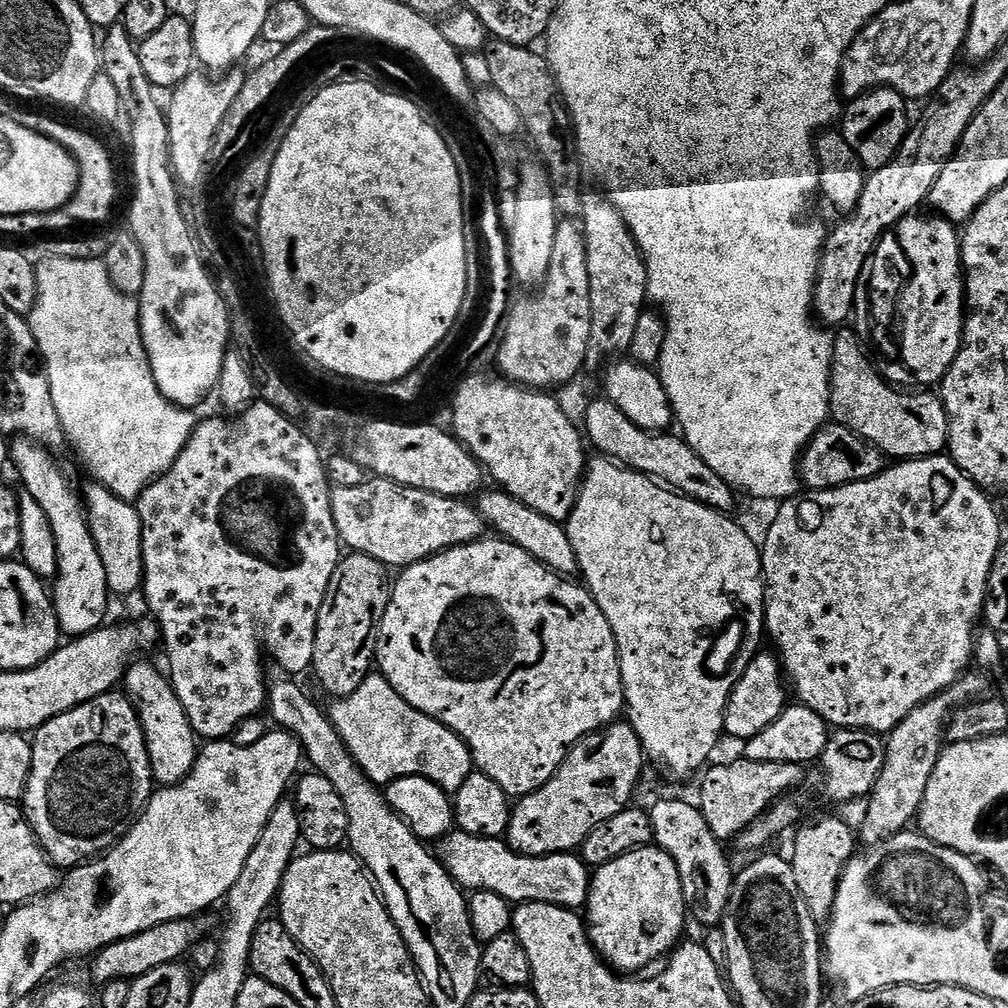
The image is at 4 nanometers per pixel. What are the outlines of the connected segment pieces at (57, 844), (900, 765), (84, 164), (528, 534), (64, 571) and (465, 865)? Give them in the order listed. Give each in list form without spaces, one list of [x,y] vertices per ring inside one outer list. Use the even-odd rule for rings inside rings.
[[[116,690],[106,692],[90,702],[79,704],[74,710],[66,710],[66,714],[50,718],[31,737],[32,765],[22,811],[36,841],[57,869],[71,870],[107,853],[128,833],[152,797],[152,767],[136,706],[127,695],[119,696],[118,693]]]
[[[979,671],[965,673],[945,691],[932,696],[920,704],[903,719],[902,723],[889,733],[885,741],[886,762],[882,774],[875,783],[875,790],[868,797],[866,812],[862,824],[858,826],[859,841],[865,847],[876,847],[885,840],[905,831],[919,815],[926,785],[933,776],[934,766],[944,749],[946,731],[954,713],[969,703],[983,699],[989,692],[989,677]]]
[[[36,112],[32,117],[27,117],[26,123],[29,128],[58,142],[58,146],[62,146],[76,159],[80,181],[76,187],[76,193],[66,205],[68,217],[77,225],[102,223],[111,214],[112,207],[116,204],[116,172],[112,169],[112,160],[108,157],[107,150],[90,133],[83,132],[80,128],[71,128],[70,125],[63,124],[52,116],[43,116],[42,113]]]
[[[503,490],[495,491],[481,493],[476,502],[477,512],[484,520],[485,525],[489,529],[494,528],[497,531],[495,533],[503,539],[508,539],[512,543],[519,545],[536,561],[542,562],[552,571],[563,576],[575,575],[579,571],[577,556],[574,554],[573,546],[570,544],[567,529],[559,521],[548,519],[545,515],[538,514],[537,511],[532,510],[521,500],[509,495],[507,492]]]
[[[16,438],[11,441],[10,444],[10,464],[14,469],[16,467],[16,472],[20,475],[20,480],[24,485],[22,485],[23,491],[30,494],[30,498],[34,498],[34,502],[38,502],[38,506],[42,506],[42,510],[46,514],[46,519],[50,521],[50,530],[54,530],[54,538],[56,539],[56,549],[58,550],[58,566],[56,567],[56,574],[54,577],[54,583],[56,583],[56,589],[53,587],[51,589],[50,595],[52,598],[52,607],[56,609],[56,618],[60,623],[61,633],[65,637],[75,638],[77,636],[85,636],[87,632],[93,632],[95,628],[101,627],[105,623],[104,615],[108,612],[108,600],[110,601],[110,593],[108,590],[108,583],[106,582],[106,566],[102,566],[102,558],[98,554],[98,546],[94,546],[94,538],[90,534],[88,529],[88,517],[86,515],[85,505],[82,503],[82,496],[79,491],[75,492],[72,489],[72,484],[70,481],[64,477],[64,472],[59,468],[58,465],[52,461],[53,453],[49,449],[39,445],[35,440],[30,440],[27,438]]]
[[[459,830],[449,831],[439,844],[440,863],[461,889],[469,893],[498,894],[513,906],[553,904],[580,910],[588,903],[588,893],[592,891],[590,869],[579,855],[572,852],[555,852],[549,856],[524,856],[508,847],[503,839],[475,836]]]

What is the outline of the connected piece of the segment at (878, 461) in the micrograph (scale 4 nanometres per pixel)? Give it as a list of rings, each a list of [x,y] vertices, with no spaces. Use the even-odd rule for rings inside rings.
[[[832,422],[821,428],[804,449],[798,465],[798,475],[805,489],[823,490],[869,480],[883,472],[885,467],[886,457],[877,450],[876,445],[855,436],[851,428]]]

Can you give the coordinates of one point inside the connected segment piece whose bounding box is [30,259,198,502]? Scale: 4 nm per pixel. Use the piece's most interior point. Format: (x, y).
(111, 410)

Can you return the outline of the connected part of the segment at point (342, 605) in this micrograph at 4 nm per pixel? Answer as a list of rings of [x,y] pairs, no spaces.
[[[352,552],[341,559],[330,578],[326,598],[318,610],[311,671],[316,672],[319,684],[333,699],[354,694],[371,673],[376,659],[376,630],[390,595],[388,575],[385,565],[361,552]]]

